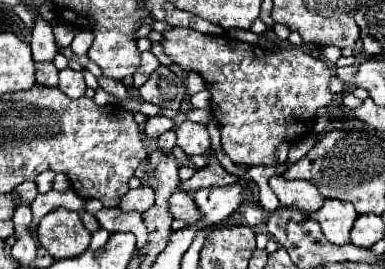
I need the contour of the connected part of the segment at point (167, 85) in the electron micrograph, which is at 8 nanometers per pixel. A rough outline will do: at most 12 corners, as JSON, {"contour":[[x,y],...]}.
{"contour":[[158,67],[140,97],[162,109],[180,109],[186,87],[168,67]]}

